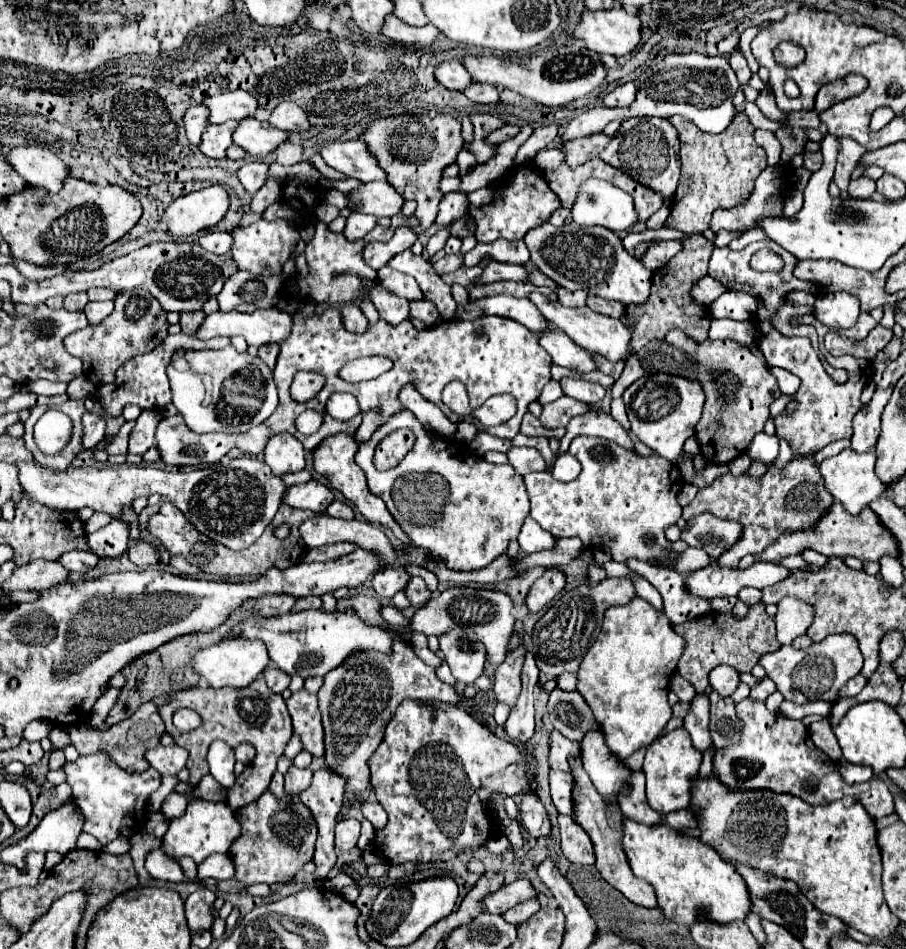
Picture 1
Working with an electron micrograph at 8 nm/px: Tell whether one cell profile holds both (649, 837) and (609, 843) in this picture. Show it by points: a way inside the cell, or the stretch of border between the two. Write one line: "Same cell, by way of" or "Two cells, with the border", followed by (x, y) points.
Two cells, with the border (625, 818), (621, 821), (621, 831), (624, 833), (622, 843), (628, 863), (631, 865), (633, 874), (641, 880), (646, 880), (655, 892)

